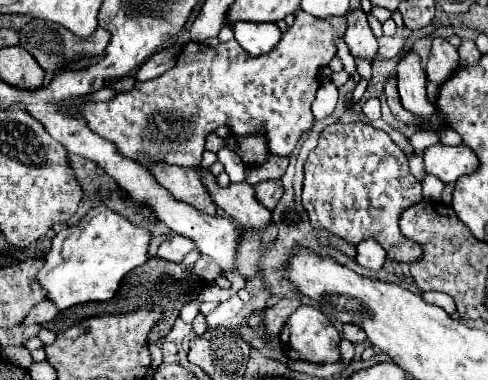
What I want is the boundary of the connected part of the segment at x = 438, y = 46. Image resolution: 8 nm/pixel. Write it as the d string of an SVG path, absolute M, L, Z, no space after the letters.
M442 38L432 41L430 59L426 65L428 81L442 85L459 65L459 54L456 47Z

